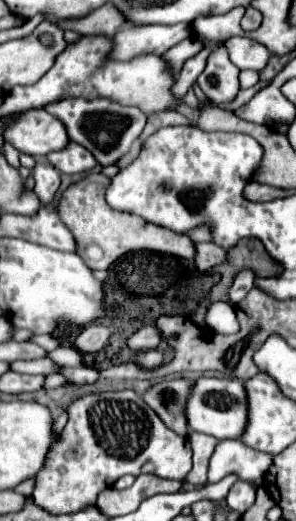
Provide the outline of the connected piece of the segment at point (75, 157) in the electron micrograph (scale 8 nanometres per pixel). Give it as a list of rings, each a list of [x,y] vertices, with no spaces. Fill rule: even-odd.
[[[70,142],[68,148],[64,148],[60,152],[50,152],[46,156],[46,160],[62,174],[82,174],[96,166],[94,156],[76,142]]]

